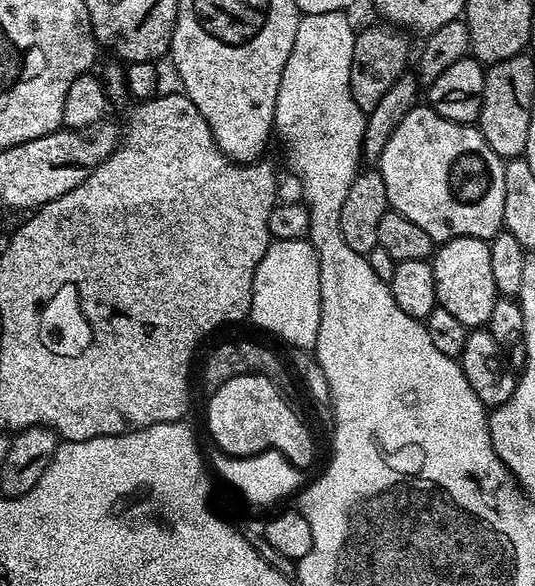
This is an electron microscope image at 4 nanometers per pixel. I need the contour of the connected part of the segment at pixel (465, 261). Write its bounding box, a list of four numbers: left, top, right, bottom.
[431,237,497,329]

